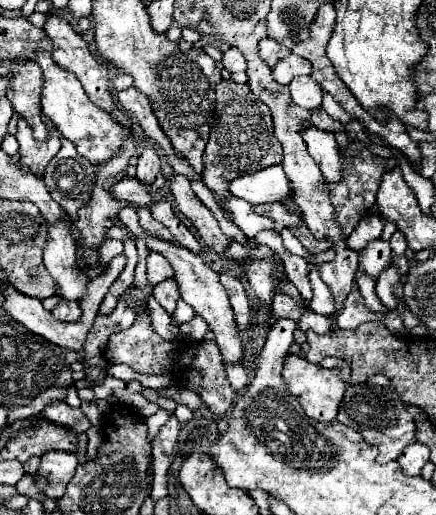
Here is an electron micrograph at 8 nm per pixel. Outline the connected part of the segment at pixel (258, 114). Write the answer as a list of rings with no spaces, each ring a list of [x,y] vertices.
[[[231,79],[221,81],[215,89],[217,93],[217,107],[215,107],[215,117],[211,123],[211,135],[209,143],[203,153],[203,183],[213,191],[215,199],[225,199],[231,197],[227,191],[227,185],[231,179],[265,169],[269,165],[281,163],[281,145],[277,137],[273,135],[273,119],[247,85],[239,85]]]

